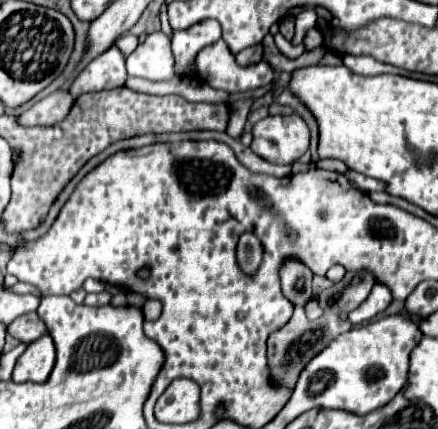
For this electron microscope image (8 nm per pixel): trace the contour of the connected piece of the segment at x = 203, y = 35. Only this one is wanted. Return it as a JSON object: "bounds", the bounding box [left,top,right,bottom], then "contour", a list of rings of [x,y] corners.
{"bounds":[172,19,222,75],"contour":[[[206,19],[198,25],[192,25],[184,31],[174,31],[172,37],[172,53],[176,59],[176,73],[178,75],[192,75],[194,59],[198,49],[206,47],[208,43],[218,41],[222,29],[216,19]]]}

